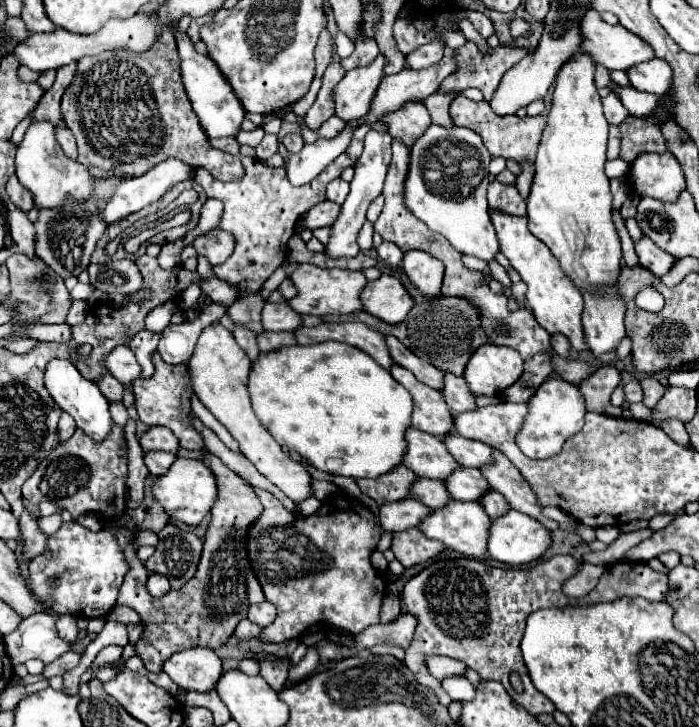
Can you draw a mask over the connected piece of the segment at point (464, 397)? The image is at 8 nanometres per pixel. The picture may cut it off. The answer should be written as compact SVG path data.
M445 372L445 388L443 388L443 396L451 408L453 414L461 414L461 412L471 412L475 406L475 396L469 390L467 382L461 376L449 374Z

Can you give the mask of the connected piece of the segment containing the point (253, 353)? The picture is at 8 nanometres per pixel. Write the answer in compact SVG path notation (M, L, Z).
M235 326L233 330L233 336L237 340L237 344L241 346L241 350L245 350L245 354L255 362L257 356L259 356L259 348L257 348L257 340L255 340L255 334L249 332L247 328L241 328L241 326Z

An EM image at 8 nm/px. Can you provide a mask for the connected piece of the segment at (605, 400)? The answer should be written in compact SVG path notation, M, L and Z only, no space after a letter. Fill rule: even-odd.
M601 366L591 378L579 384L579 390L587 402L587 410L619 418L621 408L609 404L611 394L619 384L621 384L621 372L615 366Z

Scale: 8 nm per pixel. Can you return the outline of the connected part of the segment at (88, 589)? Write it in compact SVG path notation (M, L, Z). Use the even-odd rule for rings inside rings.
M65 522L49 538L53 558L35 556L29 562L29 580L37 598L49 602L55 614L71 614L77 618L105 618L115 602L123 584L129 564L121 546L111 530L91 532L81 524Z

